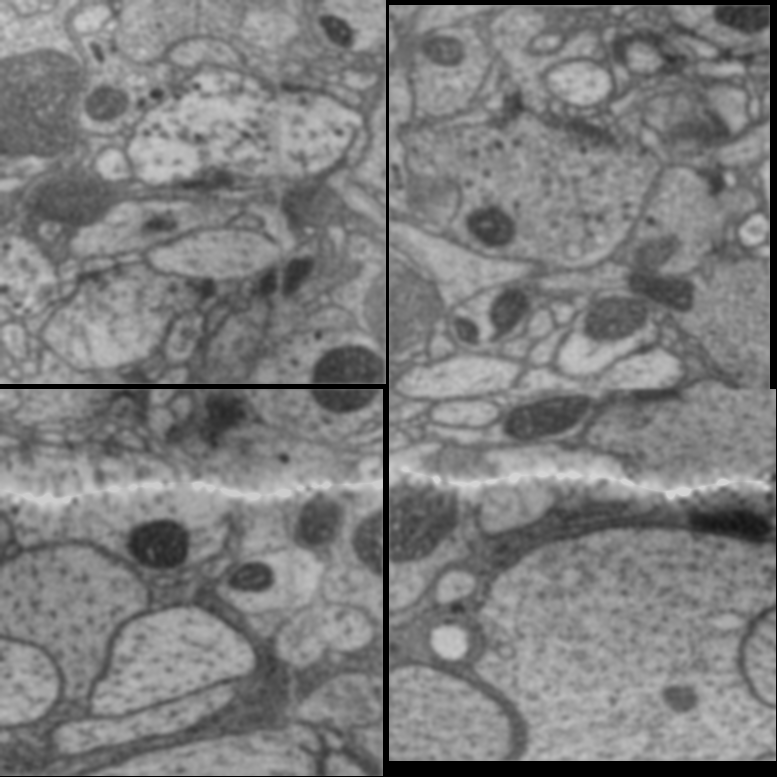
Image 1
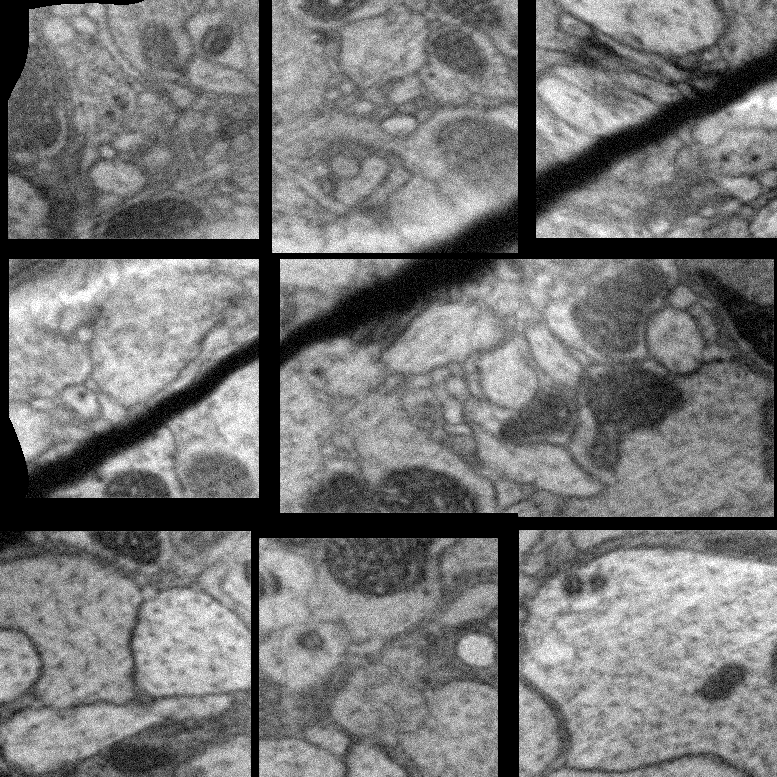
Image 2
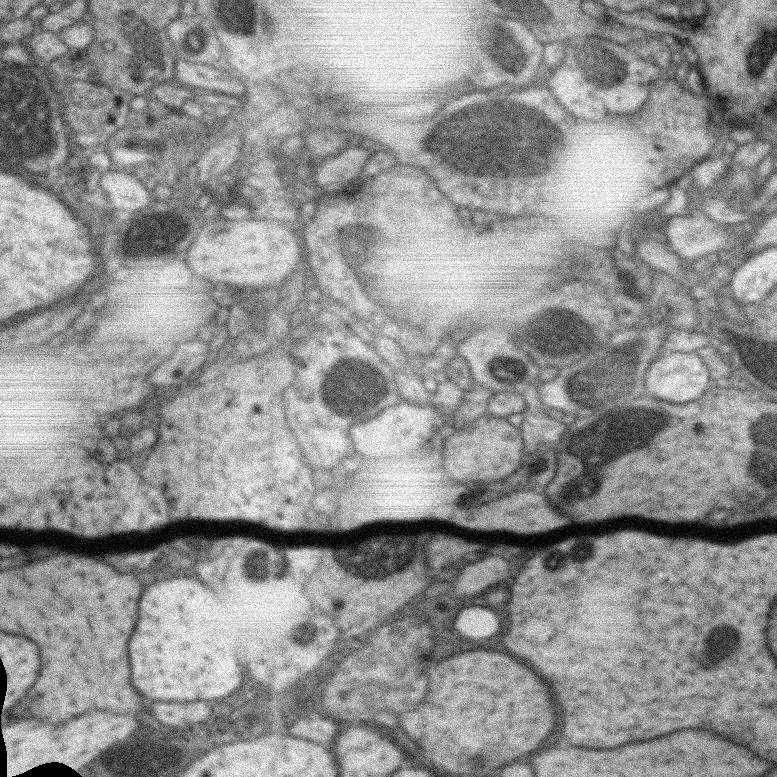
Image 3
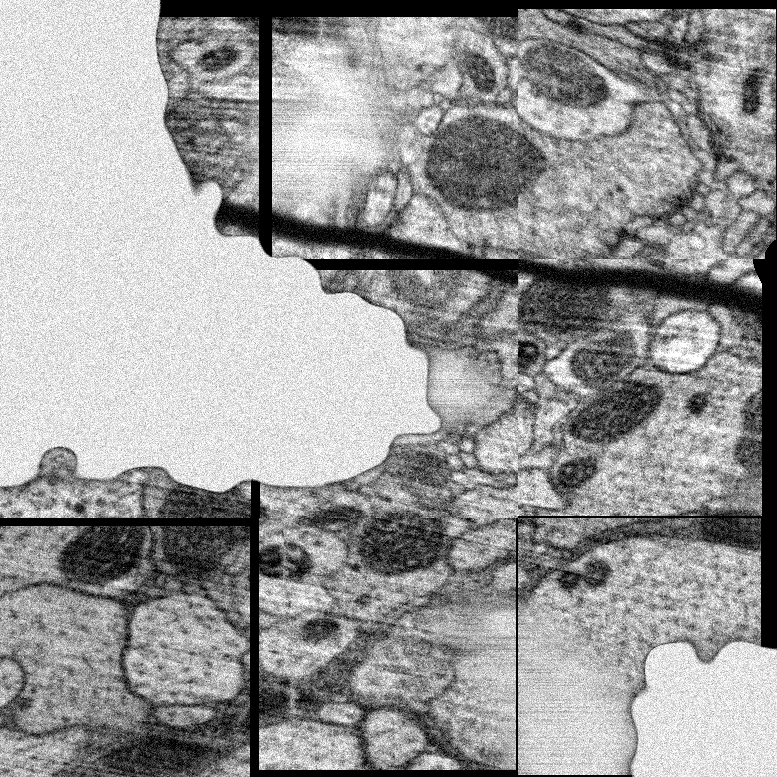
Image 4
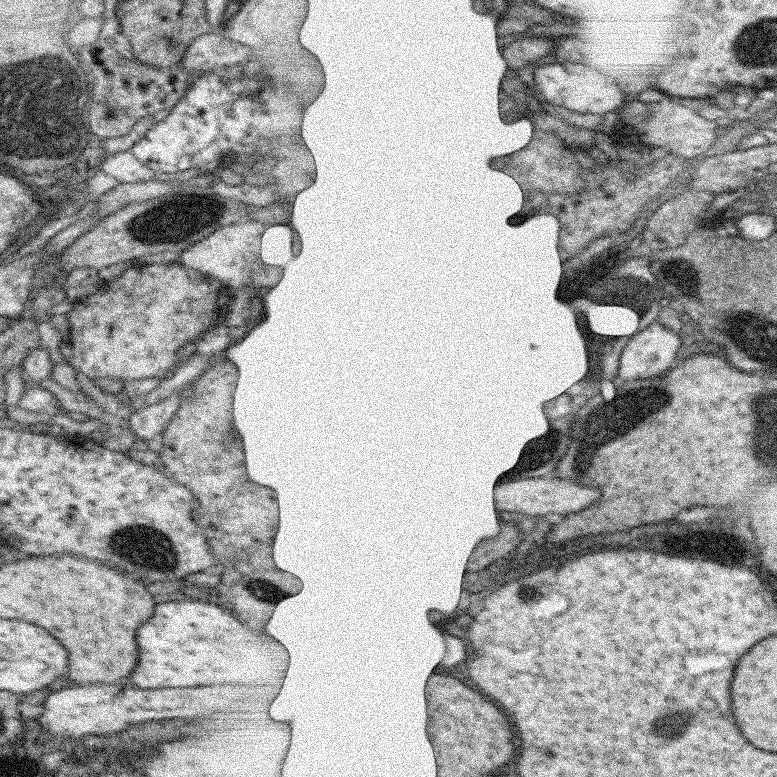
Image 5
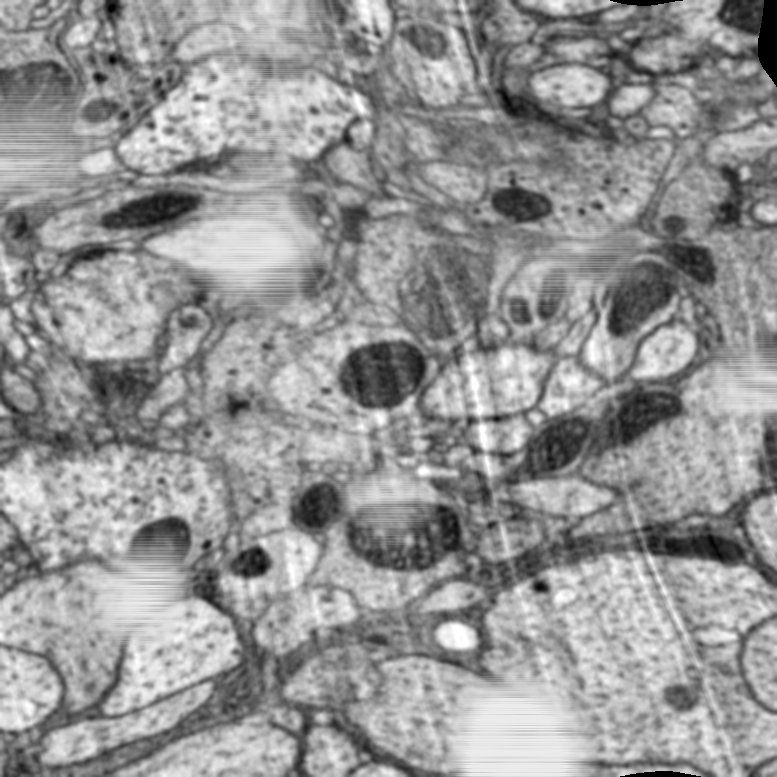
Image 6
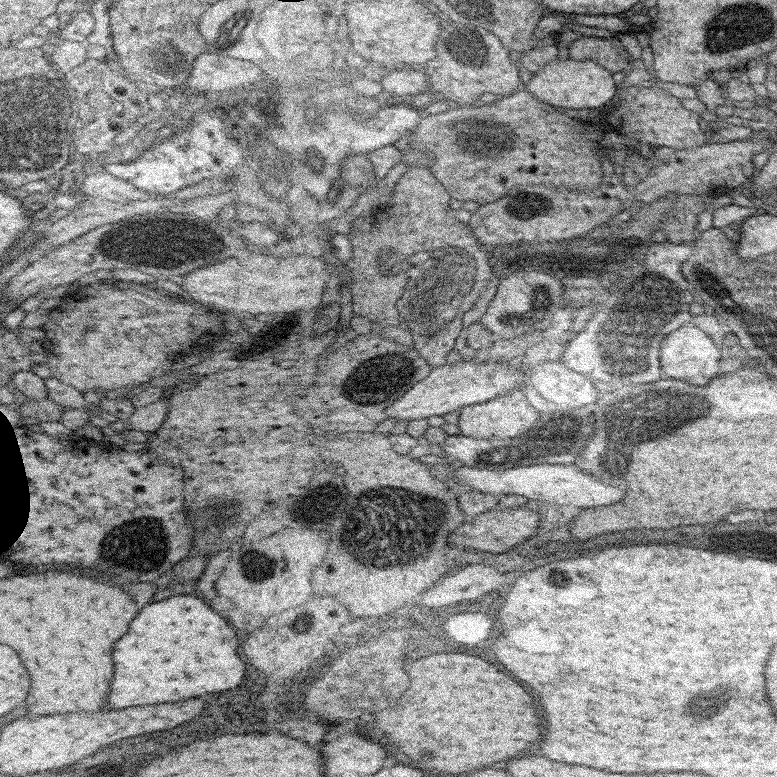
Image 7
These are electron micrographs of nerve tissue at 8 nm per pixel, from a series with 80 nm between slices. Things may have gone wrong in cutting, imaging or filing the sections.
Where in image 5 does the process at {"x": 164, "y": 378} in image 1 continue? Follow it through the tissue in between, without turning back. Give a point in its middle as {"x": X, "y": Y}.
{"x": 149, "y": 421}

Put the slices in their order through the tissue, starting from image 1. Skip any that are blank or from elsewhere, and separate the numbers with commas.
1, 6, 5, 7, 2, 3, 4

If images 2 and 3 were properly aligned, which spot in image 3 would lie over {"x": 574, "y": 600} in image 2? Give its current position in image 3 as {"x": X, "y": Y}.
{"x": 550, "y": 575}

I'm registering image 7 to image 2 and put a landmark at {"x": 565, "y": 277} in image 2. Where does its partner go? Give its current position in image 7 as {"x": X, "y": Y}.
{"x": 582, "y": 319}

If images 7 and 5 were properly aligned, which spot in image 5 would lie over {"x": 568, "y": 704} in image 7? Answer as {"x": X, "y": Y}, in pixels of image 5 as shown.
{"x": 549, "y": 725}

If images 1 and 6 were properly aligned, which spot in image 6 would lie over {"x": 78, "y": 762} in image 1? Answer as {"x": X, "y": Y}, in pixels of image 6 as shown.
{"x": 83, "y": 763}

